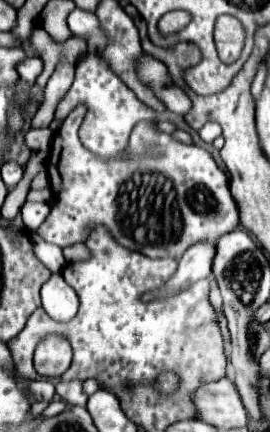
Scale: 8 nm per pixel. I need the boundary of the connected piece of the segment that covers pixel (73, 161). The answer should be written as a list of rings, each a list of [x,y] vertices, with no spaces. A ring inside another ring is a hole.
[[[79,105],[74,111],[70,111],[70,115],[64,119],[62,127],[54,135],[52,151],[48,157],[48,177],[56,197],[56,205],[52,207],[46,221],[38,227],[38,235],[42,239],[58,247],[68,247],[68,245],[80,243],[86,237],[86,225],[94,223],[94,225],[106,225],[120,245],[132,247],[132,251],[138,251],[146,257],[180,259],[190,245],[198,241],[212,241],[238,227],[238,207],[230,195],[228,177],[216,165],[216,161],[206,149],[196,145],[184,145],[172,135],[158,131],[158,121],[140,121],[132,129],[132,137],[130,137],[130,151],[136,157],[128,161],[114,161],[114,159],[104,161],[92,155],[90,151],[86,151],[86,147],[78,139],[78,127],[86,111],[84,105]],[[144,173],[162,175],[172,187],[168,193],[170,197],[166,195],[164,197],[130,197],[130,189],[132,189],[130,183],[134,183],[136,175],[144,175]]]

